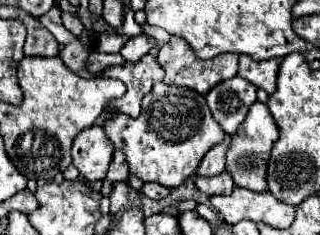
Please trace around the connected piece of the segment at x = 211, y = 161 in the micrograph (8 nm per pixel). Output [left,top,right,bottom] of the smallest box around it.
[196,135,232,177]

